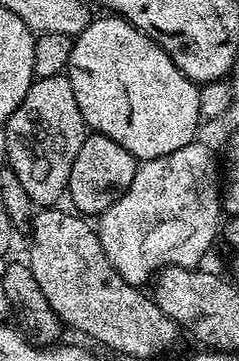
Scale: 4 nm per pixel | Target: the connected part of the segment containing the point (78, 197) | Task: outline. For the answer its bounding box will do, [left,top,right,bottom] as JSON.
[67,135,138,218]

